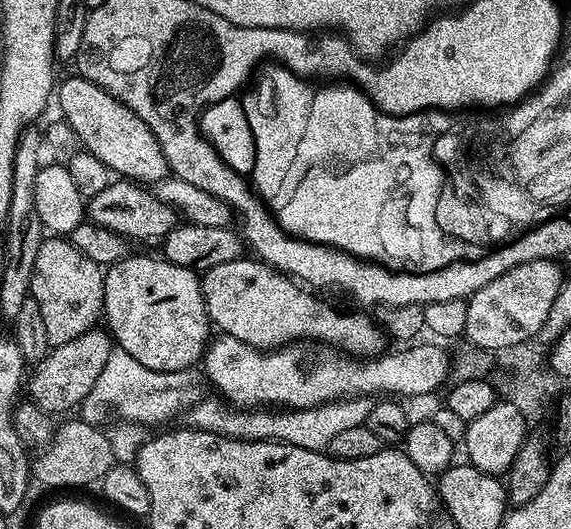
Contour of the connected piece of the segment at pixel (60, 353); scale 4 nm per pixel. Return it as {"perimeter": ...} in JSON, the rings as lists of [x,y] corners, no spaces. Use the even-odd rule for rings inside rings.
{"perimeter":[[[94,328],[75,340],[62,346],[54,346],[41,362],[32,367],[27,378],[27,394],[40,410],[50,416],[76,411],[95,385],[95,380],[103,371],[107,356],[111,355],[115,343],[104,329]]]}

